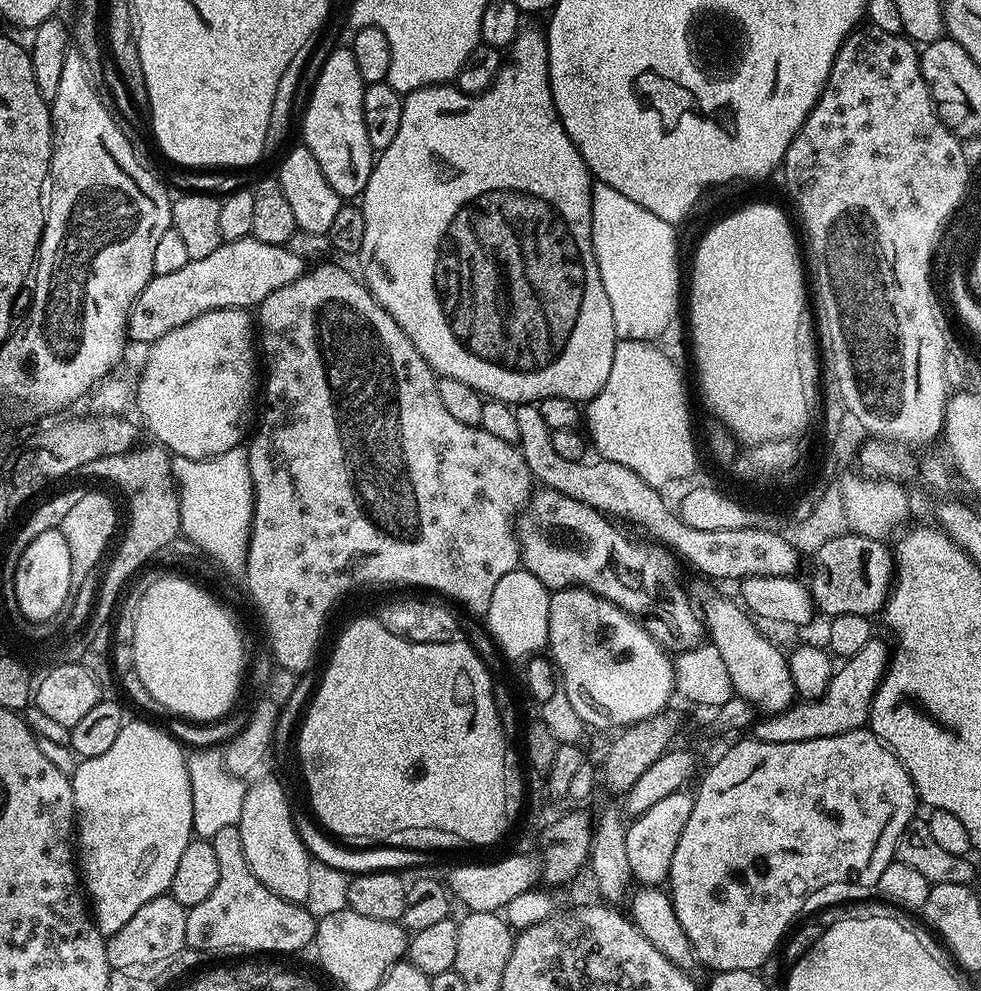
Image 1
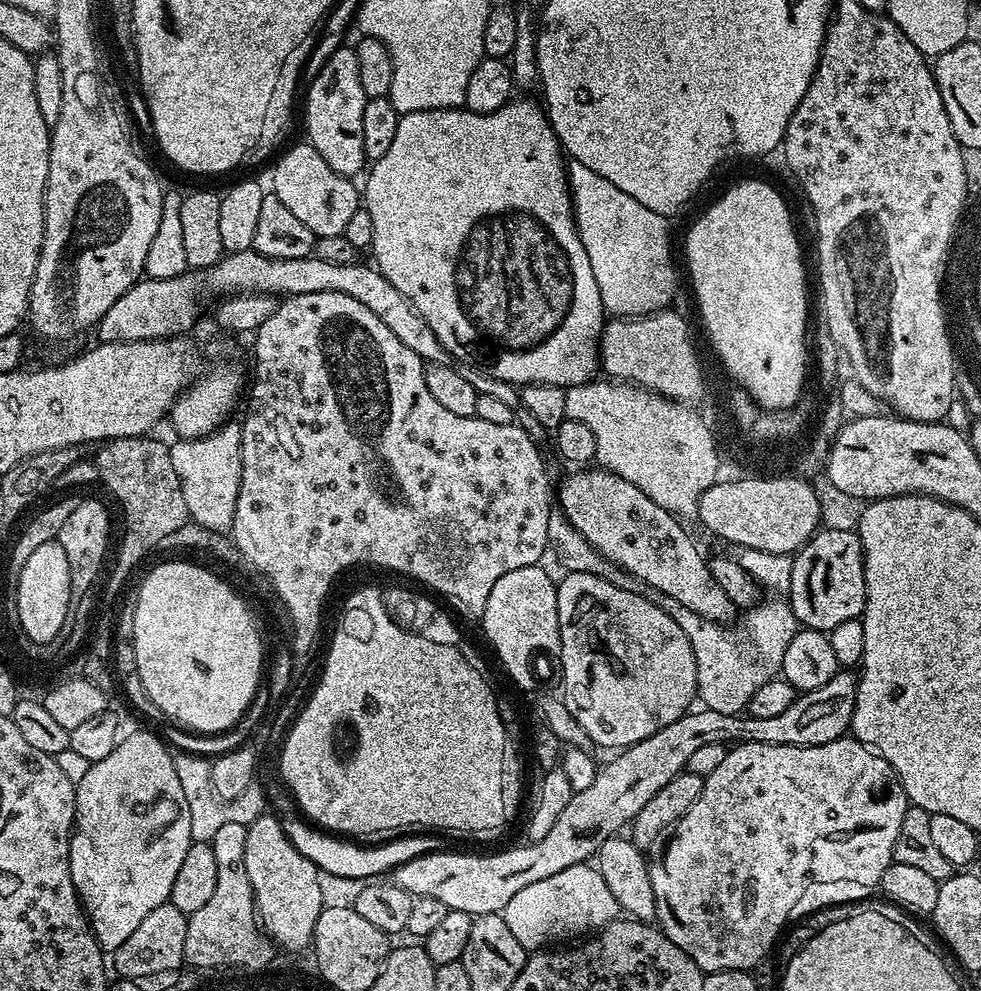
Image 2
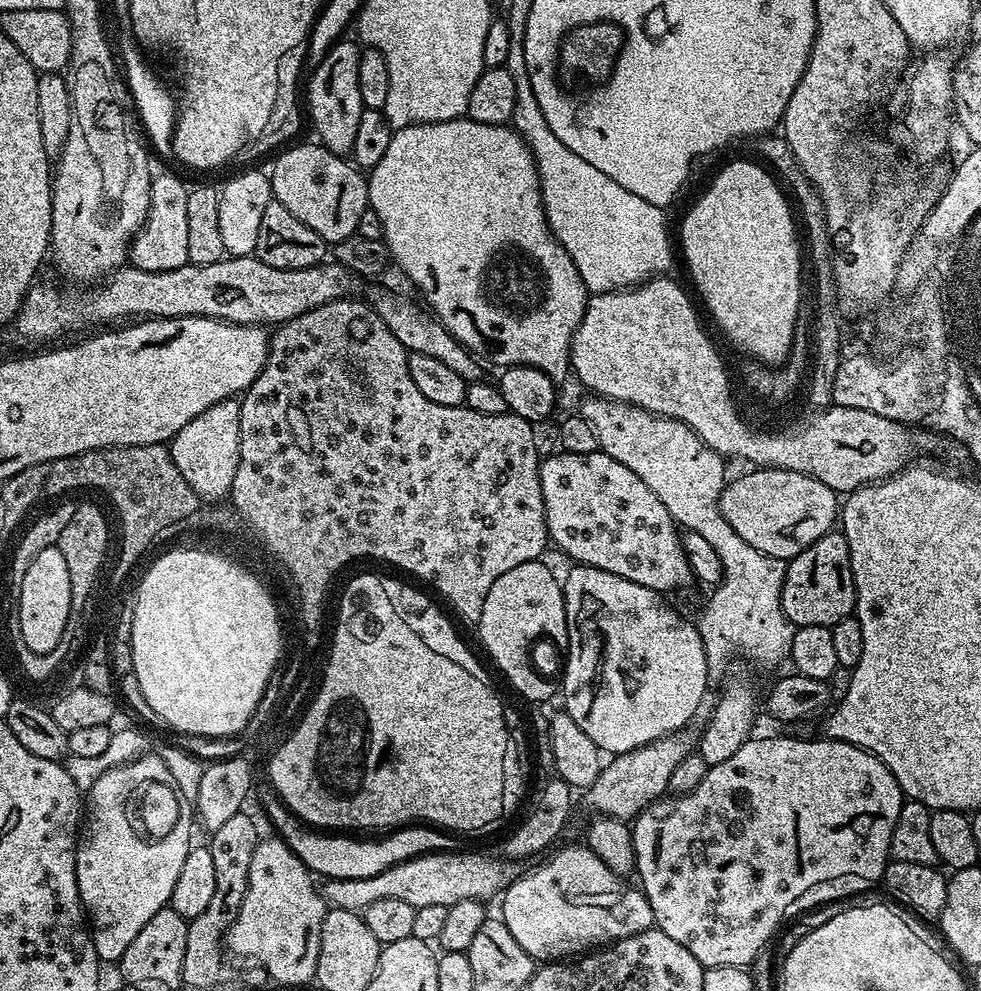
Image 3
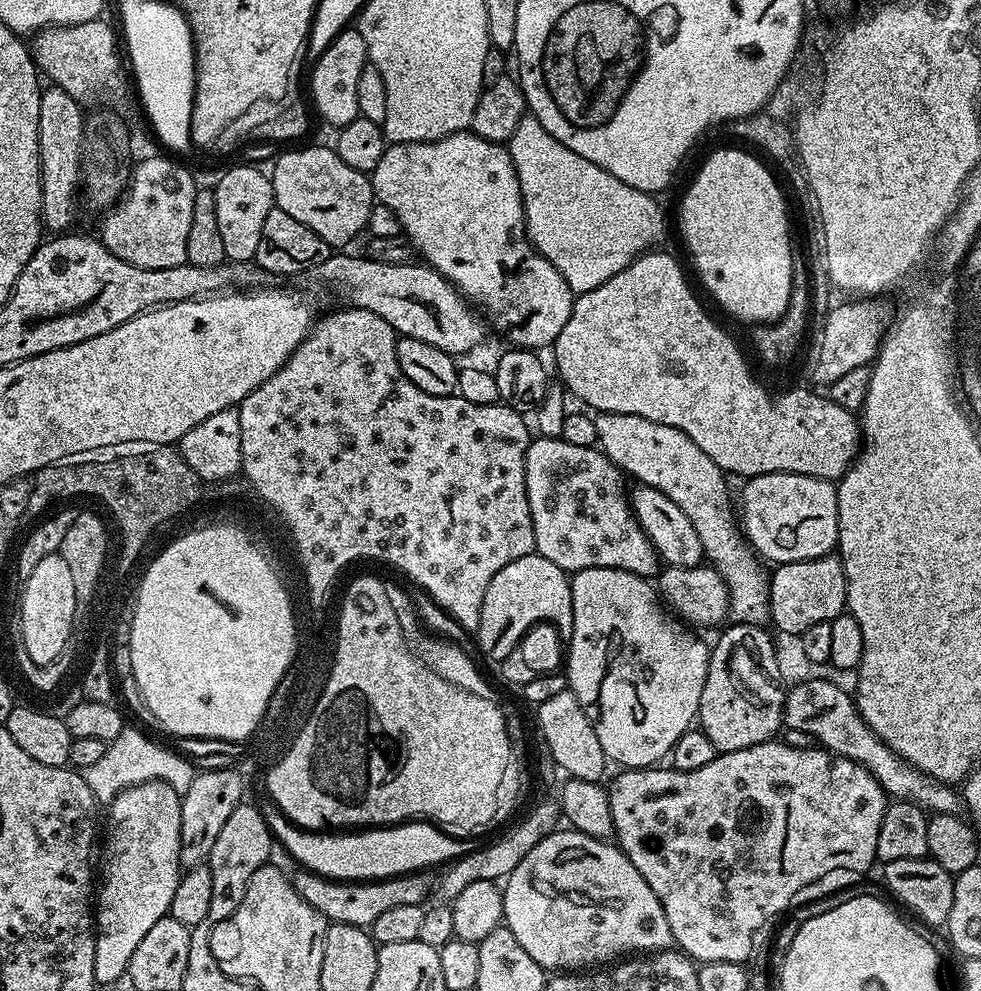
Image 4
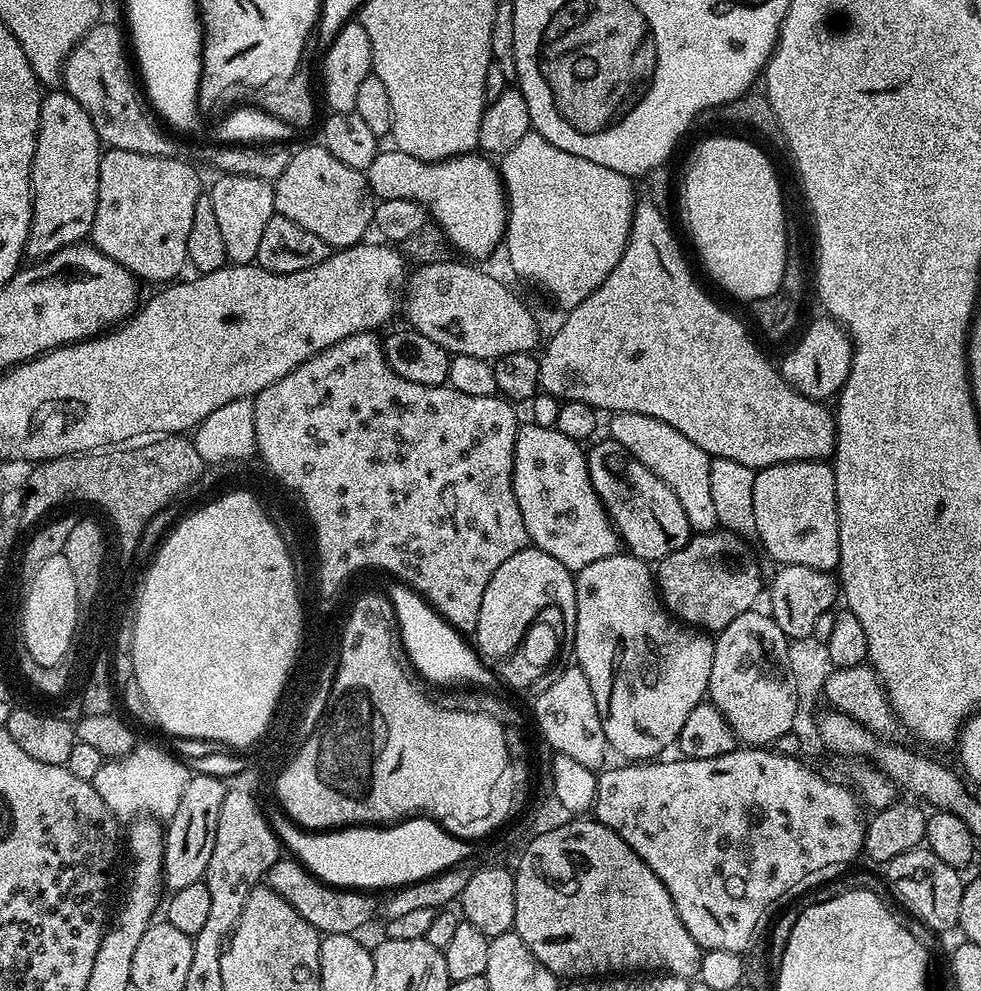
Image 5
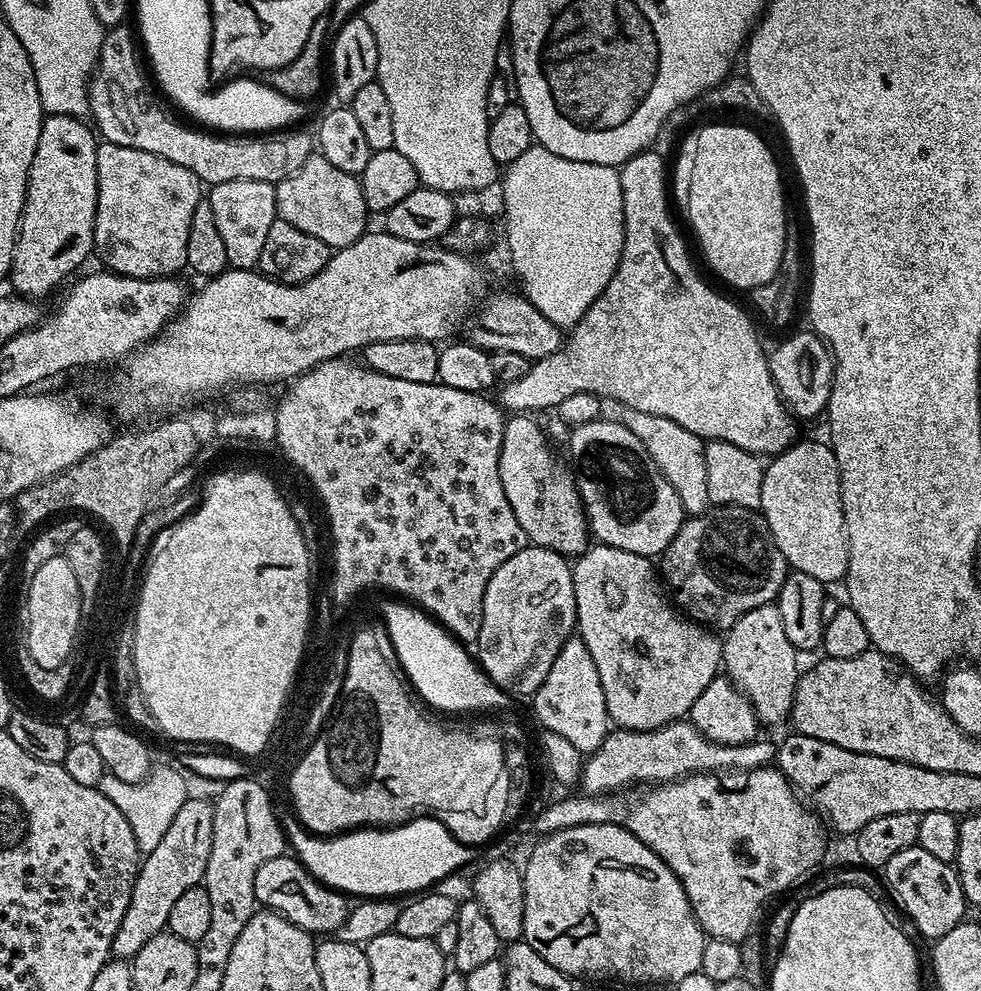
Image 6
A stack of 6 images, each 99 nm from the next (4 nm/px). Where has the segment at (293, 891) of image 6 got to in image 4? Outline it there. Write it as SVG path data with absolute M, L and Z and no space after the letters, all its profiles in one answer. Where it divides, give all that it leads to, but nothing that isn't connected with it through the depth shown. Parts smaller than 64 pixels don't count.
M300 870L294 876L297 894L314 910L318 910L324 919L333 924L349 924L359 928L371 929L374 918L378 918L386 910L395 910L397 906L414 906L424 904L430 896L430 880L423 871L406 872L403 876L385 876L382 880L361 880L349 882L334 880L326 876L319 876L316 872Z

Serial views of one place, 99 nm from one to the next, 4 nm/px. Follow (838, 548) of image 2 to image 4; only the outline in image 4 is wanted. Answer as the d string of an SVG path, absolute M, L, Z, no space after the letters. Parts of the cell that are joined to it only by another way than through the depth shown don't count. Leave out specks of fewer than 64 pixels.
M829 554L813 560L799 560L781 564L771 573L768 581L770 620L792 638L799 637L814 622L831 622L835 616L843 616L848 603L846 574L839 555Z

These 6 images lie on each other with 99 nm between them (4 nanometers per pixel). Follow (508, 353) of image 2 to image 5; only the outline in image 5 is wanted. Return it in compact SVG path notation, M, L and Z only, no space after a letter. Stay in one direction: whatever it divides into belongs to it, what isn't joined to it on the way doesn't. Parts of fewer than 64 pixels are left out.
M382 150L374 158L374 162L368 167L367 173L368 186L372 189L372 195L376 198L410 198L416 200L419 204L424 205L428 209L431 219L440 225L444 231L448 243L455 249L457 253L465 252L465 257L471 258L473 261L480 262L483 256L488 256L496 247L501 247L502 241L505 239L508 231L508 201L504 195L504 182L500 179L499 167L487 155L484 154L465 154L463 156L452 156L449 160L419 160L405 152L397 152L395 150Z

